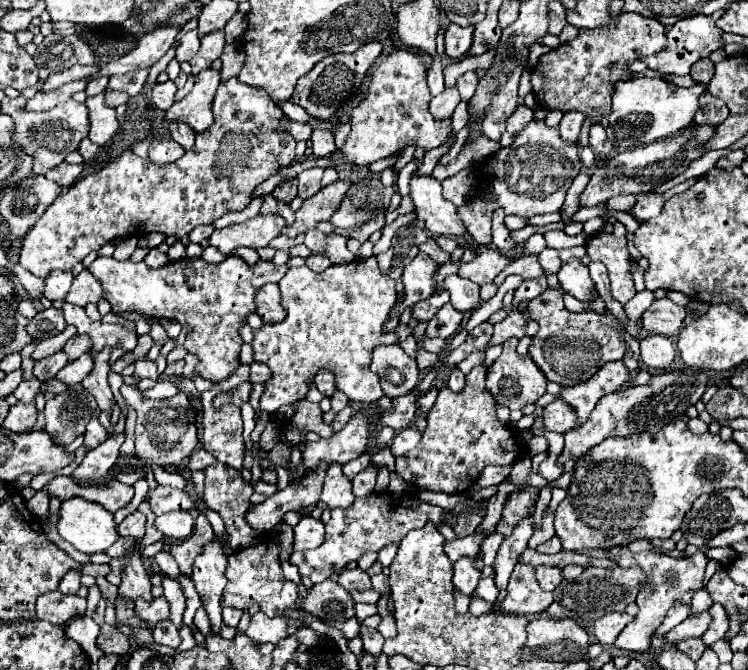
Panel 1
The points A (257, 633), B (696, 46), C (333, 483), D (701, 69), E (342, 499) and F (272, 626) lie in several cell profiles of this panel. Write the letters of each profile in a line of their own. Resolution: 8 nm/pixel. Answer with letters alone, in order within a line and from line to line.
A F
B
C E
D

